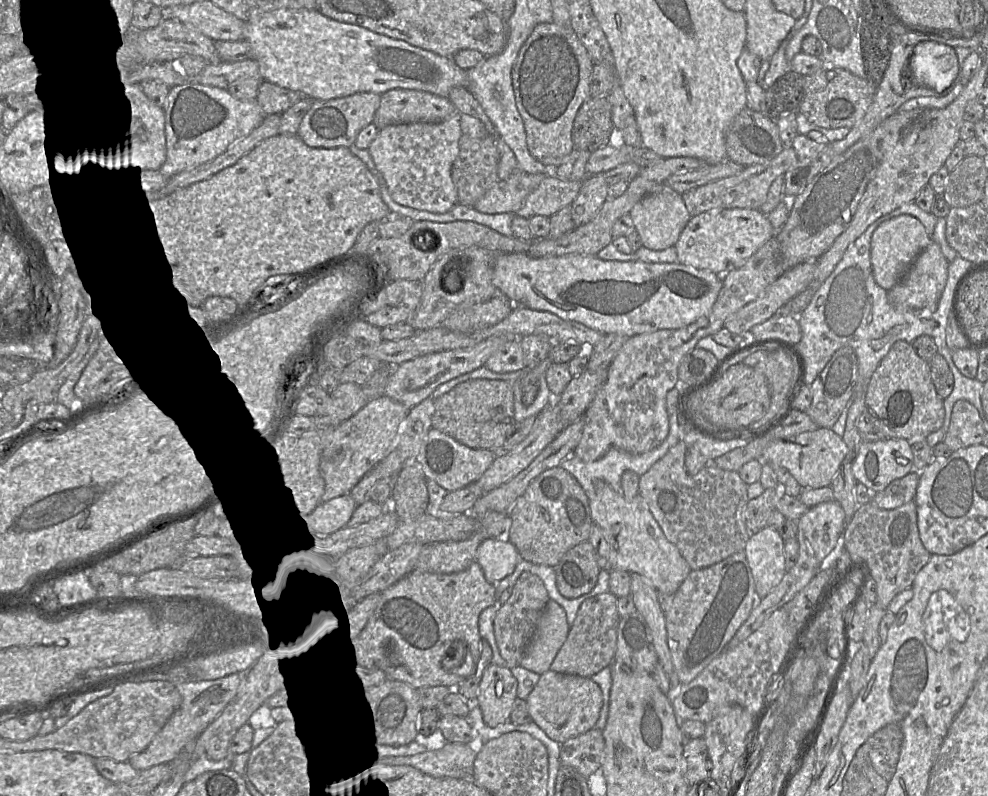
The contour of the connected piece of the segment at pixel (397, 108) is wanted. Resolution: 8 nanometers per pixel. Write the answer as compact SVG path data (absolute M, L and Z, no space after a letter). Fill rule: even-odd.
M392 89L381 95L373 124L381 130L389 125L438 123L456 112L447 97L413 89Z

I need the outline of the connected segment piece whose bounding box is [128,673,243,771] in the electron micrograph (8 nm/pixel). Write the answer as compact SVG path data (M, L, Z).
M233 673L215 680L181 682L175 684L182 697L180 707L156 734L149 746L142 752L132 755L128 762L138 771L149 769L177 759L186 745L193 742L234 699L243 680L243 673Z

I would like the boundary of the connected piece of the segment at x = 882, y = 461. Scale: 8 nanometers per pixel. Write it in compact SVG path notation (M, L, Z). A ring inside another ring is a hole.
M906 439L863 440L852 463L852 473L874 492L915 470L911 444Z

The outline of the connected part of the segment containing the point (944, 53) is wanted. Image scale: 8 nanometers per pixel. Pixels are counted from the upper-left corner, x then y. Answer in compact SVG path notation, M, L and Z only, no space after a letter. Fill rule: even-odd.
M931 40L914 47L909 67L914 82L935 89L949 87L960 71L954 49Z

